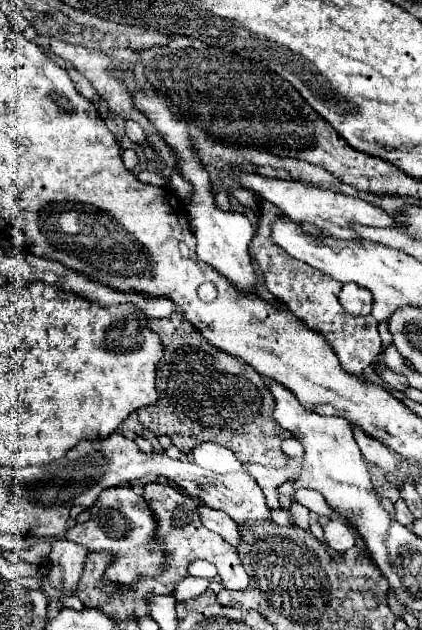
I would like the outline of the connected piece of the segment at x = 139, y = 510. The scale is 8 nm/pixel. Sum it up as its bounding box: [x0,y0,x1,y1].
[64,487,164,585]

